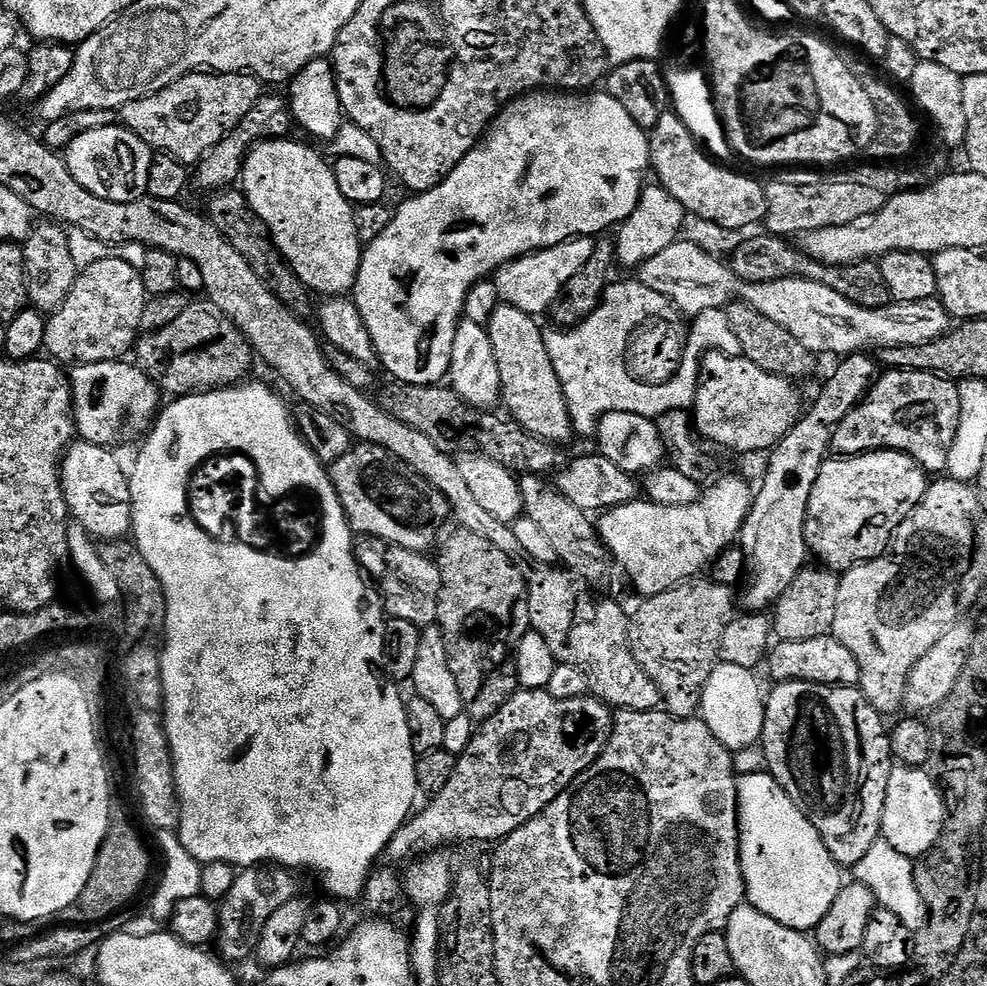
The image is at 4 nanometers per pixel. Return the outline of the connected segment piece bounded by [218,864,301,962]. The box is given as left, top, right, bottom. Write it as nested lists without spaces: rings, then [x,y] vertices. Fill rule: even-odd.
[[[266,864],[259,870],[244,870],[239,873],[234,882],[234,890],[224,897],[220,914],[220,944],[219,955],[225,961],[244,960],[252,952],[252,947],[257,947],[261,933],[270,918],[286,902],[297,899],[300,893],[300,880],[291,867],[283,864]]]

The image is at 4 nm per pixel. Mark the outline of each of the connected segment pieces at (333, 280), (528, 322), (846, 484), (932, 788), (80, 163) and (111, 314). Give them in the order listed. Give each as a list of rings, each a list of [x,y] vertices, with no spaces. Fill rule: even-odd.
[[[269,138],[255,145],[255,147],[251,149],[247,160],[245,161],[242,173],[242,191],[248,198],[248,204],[259,214],[269,232],[272,233],[272,238],[276,241],[285,261],[290,265],[292,271],[308,285],[309,289],[316,291],[317,288],[318,291],[324,292],[320,294],[351,293],[357,286],[357,279],[361,272],[362,263],[362,244],[360,248],[362,231],[358,223],[357,213],[354,211],[353,201],[348,200],[347,197],[344,196],[343,191],[339,186],[339,182],[336,180],[333,165],[331,163],[327,164],[314,149],[307,148],[306,145],[299,144],[298,141],[292,139],[293,138]]]
[[[501,303],[486,325],[486,334],[496,351],[496,357],[499,358],[506,402],[508,398],[508,404],[517,416],[513,417],[520,427],[528,429],[537,438],[547,438],[552,442],[568,440],[572,436],[574,416],[548,349],[549,341],[546,336],[544,340],[540,323],[530,313],[523,312],[510,303]]]
[[[881,450],[879,452],[863,452],[861,456],[840,456],[839,458],[829,458],[824,461],[822,474],[814,486],[814,494],[808,503],[808,514],[810,517],[811,527],[816,527],[816,536],[814,532],[814,552],[821,556],[823,563],[832,570],[849,570],[855,569],[861,564],[867,564],[870,560],[877,560],[879,556],[885,555],[893,547],[894,537],[899,533],[900,528],[904,525],[905,520],[911,516],[912,512],[918,507],[924,497],[927,496],[930,487],[929,473],[924,471],[922,465],[913,457],[904,452],[893,452],[891,450]]]
[[[909,767],[901,776],[899,773],[894,795],[886,809],[883,835],[889,844],[909,858],[924,856],[932,847],[935,849],[941,843],[947,829],[950,819],[950,804],[944,801],[946,792],[941,781],[937,777],[936,780],[923,767]]]
[[[123,126],[89,127],[86,134],[74,138],[74,142],[66,149],[68,168],[77,182],[98,198],[108,199],[110,202],[134,202],[148,196],[151,168],[154,165],[152,155],[154,152],[150,145]]]
[[[114,254],[105,255],[103,258],[96,258],[91,261],[88,269],[77,275],[75,286],[66,302],[58,309],[55,309],[48,316],[46,326],[46,338],[44,339],[43,351],[51,359],[63,362],[68,366],[78,364],[97,364],[107,360],[120,360],[133,351],[137,340],[142,335],[144,328],[144,315],[148,309],[150,293],[144,284],[144,277],[141,269],[135,268],[120,260]]]

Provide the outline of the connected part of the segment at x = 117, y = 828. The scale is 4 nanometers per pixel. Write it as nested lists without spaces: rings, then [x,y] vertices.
[[[117,819],[108,837],[100,847],[96,866],[92,871],[90,882],[86,882],[86,890],[77,898],[74,905],[75,919],[80,922],[107,922],[120,912],[140,891],[152,872],[152,856],[140,837],[140,832],[128,820]]]

